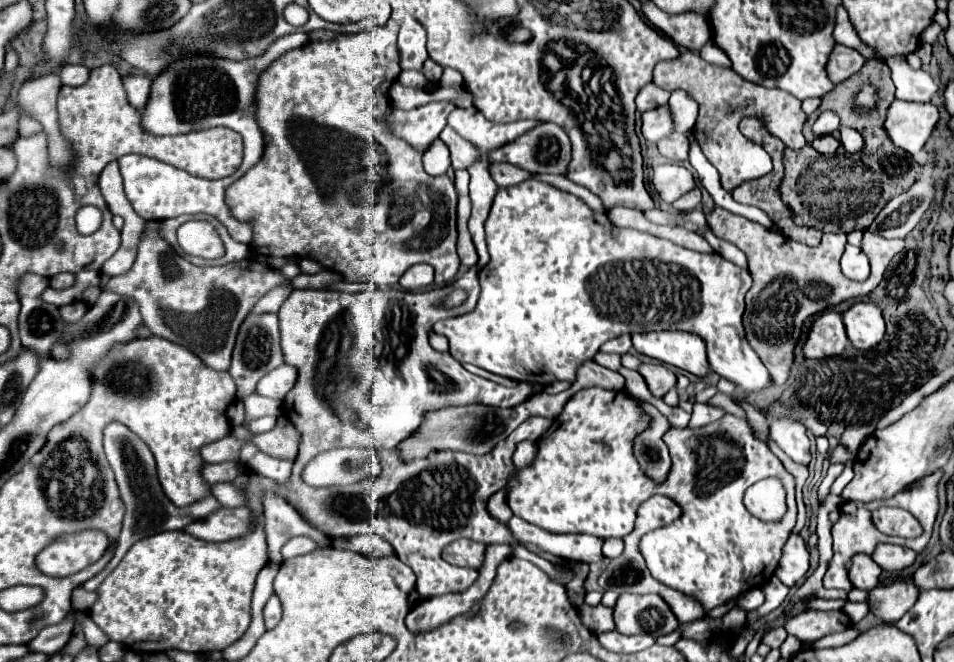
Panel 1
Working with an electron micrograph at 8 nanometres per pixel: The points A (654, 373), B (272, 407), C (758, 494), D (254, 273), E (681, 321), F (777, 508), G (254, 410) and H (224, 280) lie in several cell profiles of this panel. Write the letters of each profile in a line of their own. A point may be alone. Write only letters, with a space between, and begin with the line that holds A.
A
B G
C F
D H
E

